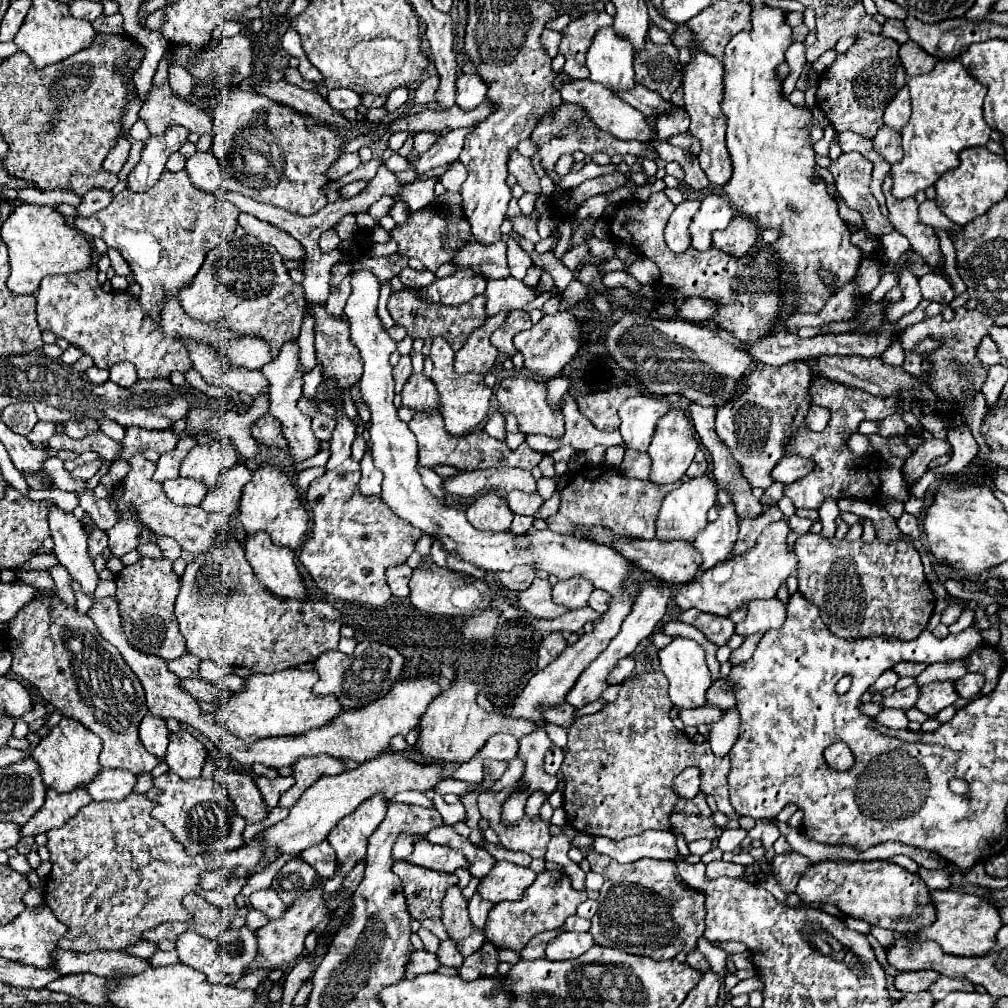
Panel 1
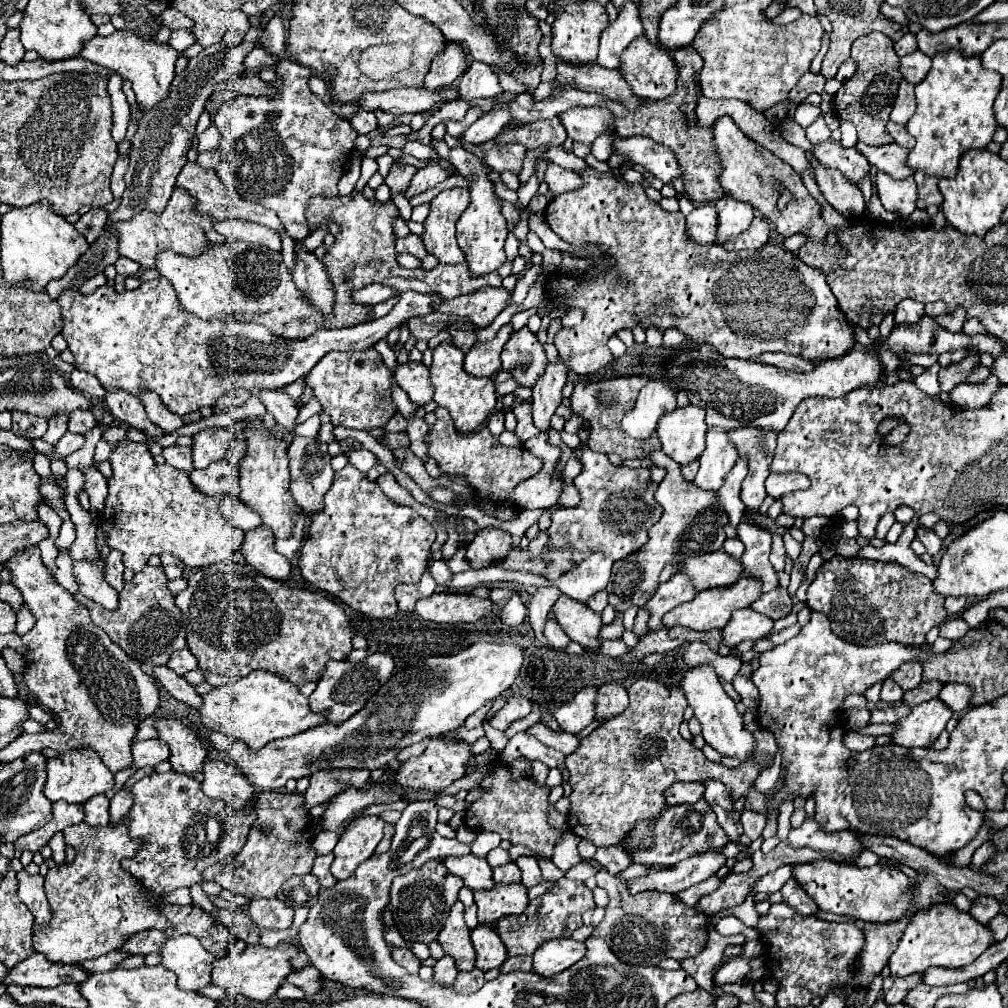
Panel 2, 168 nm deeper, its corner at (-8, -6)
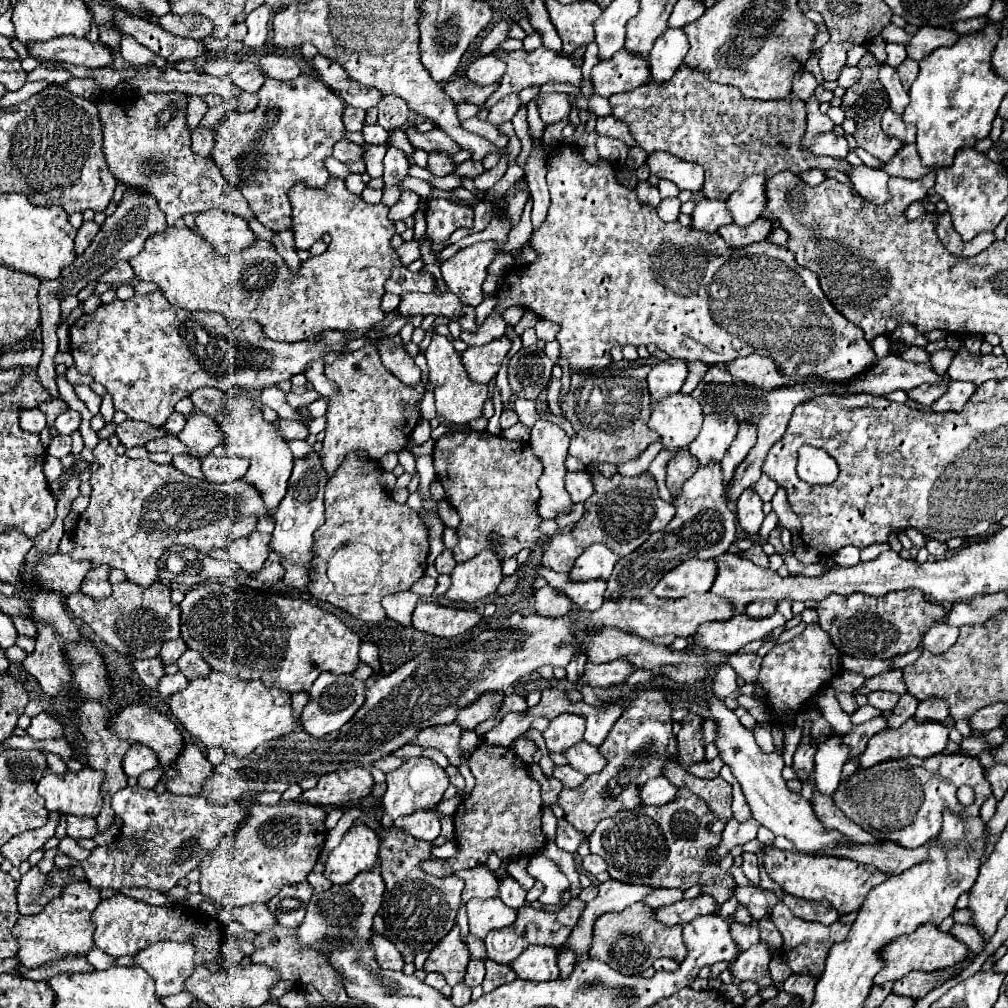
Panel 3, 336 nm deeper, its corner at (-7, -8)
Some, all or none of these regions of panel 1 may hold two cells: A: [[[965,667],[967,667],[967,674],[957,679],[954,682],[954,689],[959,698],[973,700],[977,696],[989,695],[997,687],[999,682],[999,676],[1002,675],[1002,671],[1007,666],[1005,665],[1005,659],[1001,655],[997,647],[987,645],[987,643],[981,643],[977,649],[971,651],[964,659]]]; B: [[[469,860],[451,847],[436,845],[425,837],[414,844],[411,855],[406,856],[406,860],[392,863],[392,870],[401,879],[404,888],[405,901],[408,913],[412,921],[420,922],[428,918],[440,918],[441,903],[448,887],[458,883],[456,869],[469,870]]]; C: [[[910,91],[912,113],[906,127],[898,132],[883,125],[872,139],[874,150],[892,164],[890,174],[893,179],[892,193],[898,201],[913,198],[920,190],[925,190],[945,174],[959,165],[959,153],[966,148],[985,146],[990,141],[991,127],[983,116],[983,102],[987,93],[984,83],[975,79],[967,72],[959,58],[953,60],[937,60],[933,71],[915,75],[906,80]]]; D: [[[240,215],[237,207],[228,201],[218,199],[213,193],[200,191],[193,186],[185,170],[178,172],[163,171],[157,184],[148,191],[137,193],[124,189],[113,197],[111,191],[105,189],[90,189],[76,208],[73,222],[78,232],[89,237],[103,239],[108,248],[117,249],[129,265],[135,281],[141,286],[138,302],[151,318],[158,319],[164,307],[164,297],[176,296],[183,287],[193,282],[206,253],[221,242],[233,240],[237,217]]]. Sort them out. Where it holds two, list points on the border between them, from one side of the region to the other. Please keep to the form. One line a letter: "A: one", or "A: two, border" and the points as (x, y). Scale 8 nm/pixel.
A: two, border (968, 672), (977, 672), (984, 679), (980, 693)
B: two, border (405, 861), (426, 868), (453, 873)
C: two, border (900, 132), (903, 153), (902, 157), (892, 164)
D: two, border (114, 197), (108, 205), (92, 214), (76, 216)

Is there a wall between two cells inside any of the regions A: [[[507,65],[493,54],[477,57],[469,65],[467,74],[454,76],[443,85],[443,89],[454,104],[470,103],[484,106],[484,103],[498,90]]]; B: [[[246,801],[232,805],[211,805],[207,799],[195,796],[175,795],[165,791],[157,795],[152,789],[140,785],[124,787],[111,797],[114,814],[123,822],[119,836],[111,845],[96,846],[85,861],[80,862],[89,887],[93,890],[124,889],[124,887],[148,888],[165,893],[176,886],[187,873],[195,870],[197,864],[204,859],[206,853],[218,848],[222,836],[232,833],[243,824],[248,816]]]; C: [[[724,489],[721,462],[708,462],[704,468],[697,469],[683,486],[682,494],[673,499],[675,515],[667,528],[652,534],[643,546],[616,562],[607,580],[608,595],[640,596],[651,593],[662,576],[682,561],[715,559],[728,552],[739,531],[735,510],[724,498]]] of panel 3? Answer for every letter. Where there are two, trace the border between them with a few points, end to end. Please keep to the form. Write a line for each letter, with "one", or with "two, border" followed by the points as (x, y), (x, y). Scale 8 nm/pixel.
A: two, border (467, 74), (469, 78), (482, 86), (498, 82)
B: one
C: one

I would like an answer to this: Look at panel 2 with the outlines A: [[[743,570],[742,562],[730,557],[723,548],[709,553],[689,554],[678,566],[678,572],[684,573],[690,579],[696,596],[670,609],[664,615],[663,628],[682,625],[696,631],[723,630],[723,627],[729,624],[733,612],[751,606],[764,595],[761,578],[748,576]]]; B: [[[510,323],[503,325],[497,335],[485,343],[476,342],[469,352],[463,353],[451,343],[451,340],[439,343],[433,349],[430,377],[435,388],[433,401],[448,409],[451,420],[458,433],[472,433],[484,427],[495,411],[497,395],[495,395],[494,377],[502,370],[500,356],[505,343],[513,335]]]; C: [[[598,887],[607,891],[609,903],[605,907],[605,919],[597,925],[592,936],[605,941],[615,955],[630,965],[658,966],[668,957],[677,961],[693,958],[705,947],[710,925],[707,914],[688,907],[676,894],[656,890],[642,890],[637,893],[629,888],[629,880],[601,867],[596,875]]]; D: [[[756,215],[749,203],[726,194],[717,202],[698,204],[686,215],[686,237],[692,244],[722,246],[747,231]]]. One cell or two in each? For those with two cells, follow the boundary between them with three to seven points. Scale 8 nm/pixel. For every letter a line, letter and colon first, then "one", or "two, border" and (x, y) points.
A: two, border (743, 573), (730, 584), (704, 588), (696, 592)
B: two, border (466, 354), (463, 357), (463, 368), (466, 372), (471, 375), (493, 378)
C: one
D: two, border (714, 202), (713, 207), (716, 210), (717, 217), (715, 236), (713, 238), (714, 243)

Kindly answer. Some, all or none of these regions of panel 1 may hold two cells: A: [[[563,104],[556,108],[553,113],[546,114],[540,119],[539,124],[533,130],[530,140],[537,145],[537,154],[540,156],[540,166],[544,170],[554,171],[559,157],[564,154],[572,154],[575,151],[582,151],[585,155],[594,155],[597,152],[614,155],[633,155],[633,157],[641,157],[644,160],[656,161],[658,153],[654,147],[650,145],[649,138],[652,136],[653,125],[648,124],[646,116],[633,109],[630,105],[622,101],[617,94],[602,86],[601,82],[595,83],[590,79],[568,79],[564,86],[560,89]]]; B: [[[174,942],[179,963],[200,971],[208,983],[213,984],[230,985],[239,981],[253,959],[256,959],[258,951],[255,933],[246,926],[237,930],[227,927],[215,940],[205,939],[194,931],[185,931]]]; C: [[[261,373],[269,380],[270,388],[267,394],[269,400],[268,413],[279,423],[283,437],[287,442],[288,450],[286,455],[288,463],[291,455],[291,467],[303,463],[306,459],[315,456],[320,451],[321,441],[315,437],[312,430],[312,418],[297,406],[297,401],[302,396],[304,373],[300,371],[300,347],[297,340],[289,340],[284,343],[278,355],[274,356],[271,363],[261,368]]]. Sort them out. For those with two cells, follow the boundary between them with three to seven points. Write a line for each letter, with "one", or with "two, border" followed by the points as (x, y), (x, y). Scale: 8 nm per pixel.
A: two, border (564, 103), (571, 102), (579, 106), (593, 123), (618, 138), (647, 142)
B: one
C: one

